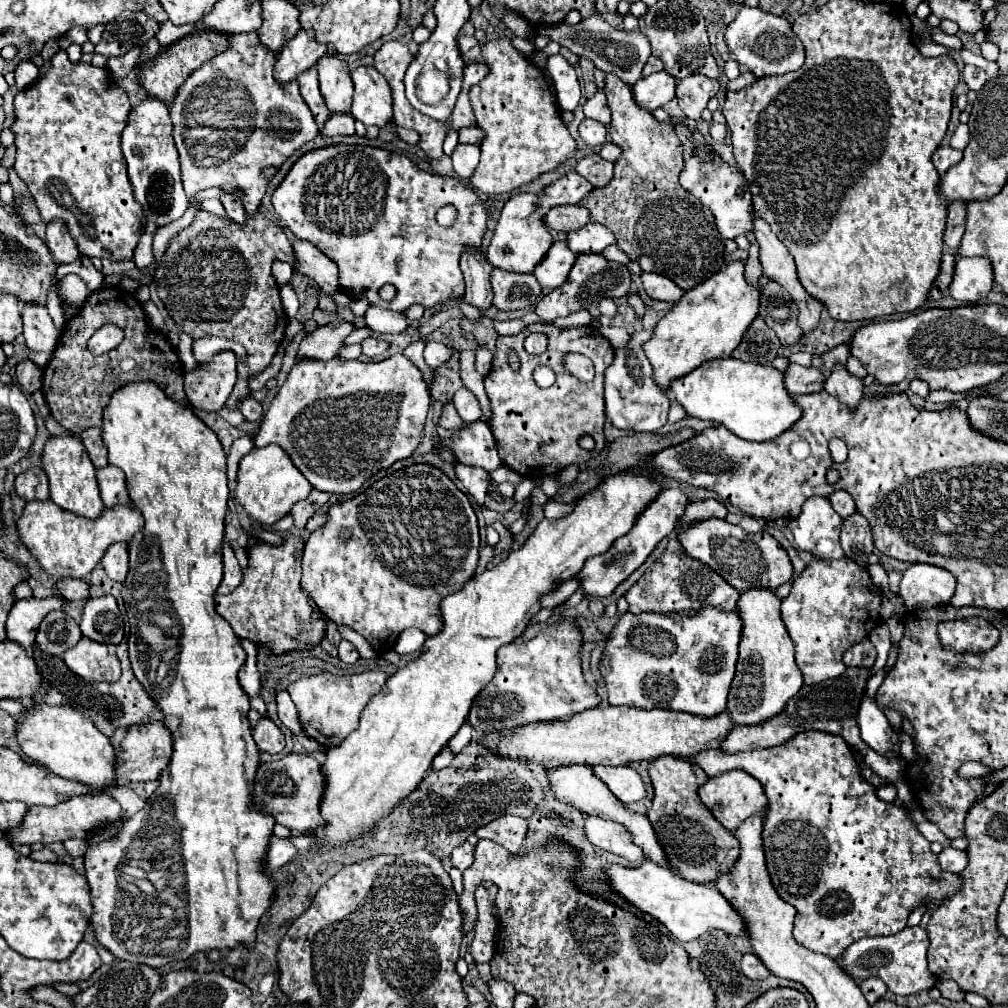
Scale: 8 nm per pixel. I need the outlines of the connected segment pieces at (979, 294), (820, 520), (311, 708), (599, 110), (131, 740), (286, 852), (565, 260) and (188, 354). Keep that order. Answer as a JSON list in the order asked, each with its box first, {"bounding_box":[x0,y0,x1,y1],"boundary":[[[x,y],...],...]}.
[{"bounding_box":[950,257,992,303],"boundary":[[[960,257],[950,283],[950,297],[962,303],[978,303],[992,291],[992,265],[986,257]]]},{"bounding_box":[788,499,844,559],"boundary":[[[808,499],[802,507],[800,517],[796,521],[790,521],[788,527],[792,529],[796,545],[802,551],[808,551],[820,559],[844,557],[838,541],[842,519],[836,515],[828,499]]]},{"bounding_box":[288,671,388,747],"boundary":[[[368,671],[348,677],[338,677],[332,673],[302,675],[298,681],[290,683],[288,693],[294,705],[298,707],[300,725],[306,731],[306,735],[316,739],[320,745],[336,747],[346,739],[348,733],[352,733],[358,727],[362,709],[382,689],[386,679],[388,677],[382,671]]]},{"bounding_box":[584,91,610,125],"boundary":[[[598,91],[592,99],[586,101],[584,105],[584,115],[588,119],[594,119],[594,121],[600,121],[604,125],[610,123],[610,109],[608,109],[608,103],[606,103],[606,95],[602,91]]]},{"bounding_box":[114,721,172,787],"boundary":[[[162,721],[146,723],[146,725],[132,725],[120,743],[122,751],[116,755],[114,785],[122,787],[132,781],[158,779],[162,769],[170,763],[170,755],[172,755],[172,735],[168,735],[168,733],[170,731],[162,725]]]},{"bounding_box":[264,837,296,875],"boundary":[[[272,837],[268,851],[264,858],[264,871],[266,874],[271,875],[278,867],[286,865],[288,861],[292,861],[292,857],[296,855],[296,847],[280,837]]]},{"bounding_box":[534,241,578,289],"boundary":[[[556,241],[546,259],[534,269],[534,277],[540,281],[540,285],[544,289],[556,289],[558,285],[564,285],[568,279],[568,273],[576,261],[578,253],[572,253],[568,249],[568,243],[564,241]]]},{"bounding_box":[178,333,198,372],"boundary":[[[180,333],[180,343],[178,343],[178,355],[182,361],[184,372],[192,371],[198,364],[192,353],[192,344],[194,339],[188,337],[186,333]]]}]

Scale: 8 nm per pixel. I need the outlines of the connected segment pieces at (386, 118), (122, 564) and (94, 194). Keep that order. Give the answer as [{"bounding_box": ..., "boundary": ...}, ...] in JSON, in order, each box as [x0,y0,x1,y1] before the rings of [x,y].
[{"bounding_box":[352,67,392,129],"boundary":[[[358,67],[352,71],[352,81],[352,117],[364,125],[376,125],[384,129],[392,121],[392,89],[388,89],[386,77],[374,67]]]},{"bounding_box":[102,543,128,583],"boundary":[[[126,543],[110,545],[102,557],[102,567],[110,579],[124,583],[128,573],[128,545]]]},{"bounding_box":[12,50,146,261],"boundary":[[[59,50],[52,59],[50,59],[50,69],[34,83],[30,85],[28,89],[22,89],[16,99],[14,99],[14,111],[16,111],[16,119],[12,123],[12,129],[16,133],[16,163],[14,163],[14,171],[16,175],[26,183],[26,187],[30,189],[30,195],[32,199],[36,201],[36,207],[40,211],[40,219],[44,223],[50,223],[54,219],[62,219],[70,231],[70,235],[74,237],[76,245],[78,245],[78,251],[84,253],[86,257],[106,257],[110,261],[126,261],[126,259],[132,259],[134,257],[134,249],[140,241],[140,235],[144,233],[144,227],[146,227],[146,217],[144,217],[144,211],[140,209],[140,205],[136,205],[136,199],[134,199],[134,193],[132,193],[132,185],[128,181],[127,164],[120,153],[120,133],[124,131],[124,125],[128,121],[128,113],[130,113],[130,99],[128,99],[128,93],[116,85],[112,81],[112,77],[108,75],[108,69],[104,67],[94,67],[92,63],[78,63],[78,65],[72,65],[68,57],[66,57],[66,50]]]}]

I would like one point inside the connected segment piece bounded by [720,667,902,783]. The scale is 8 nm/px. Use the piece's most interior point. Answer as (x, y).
(832, 706)

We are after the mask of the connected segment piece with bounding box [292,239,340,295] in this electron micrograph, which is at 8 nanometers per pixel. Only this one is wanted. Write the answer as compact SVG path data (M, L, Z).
M296 239L292 243L292 255L296 261L294 271L316 281L324 293L332 295L340 289L336 263L328 261L328 257L324 257L324 253L320 253L316 247L312 247L312 243Z

